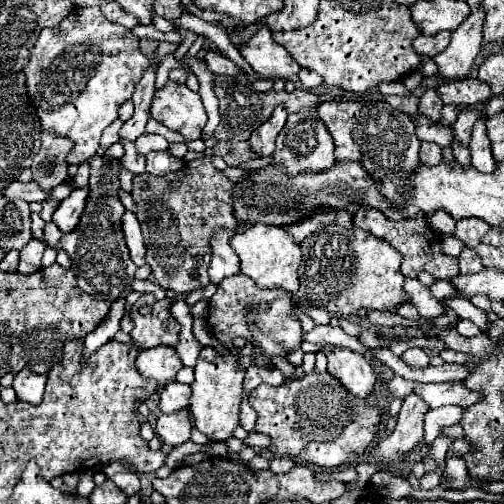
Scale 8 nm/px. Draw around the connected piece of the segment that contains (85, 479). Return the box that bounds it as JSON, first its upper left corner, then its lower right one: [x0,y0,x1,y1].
[78,471,94,497]

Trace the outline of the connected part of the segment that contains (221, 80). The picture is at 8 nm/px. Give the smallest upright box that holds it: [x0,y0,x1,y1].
[214,73,318,141]

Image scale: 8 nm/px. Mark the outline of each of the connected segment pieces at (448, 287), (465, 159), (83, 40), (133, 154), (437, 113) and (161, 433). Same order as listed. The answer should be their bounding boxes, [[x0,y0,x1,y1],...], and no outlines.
[[430,281,458,299],[452,141,470,167],[26,7,150,165],[122,141,146,175],[418,89,442,123],[156,409,192,447]]

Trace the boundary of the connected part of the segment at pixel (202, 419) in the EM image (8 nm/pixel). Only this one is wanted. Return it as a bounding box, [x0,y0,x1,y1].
[190,353,244,441]

